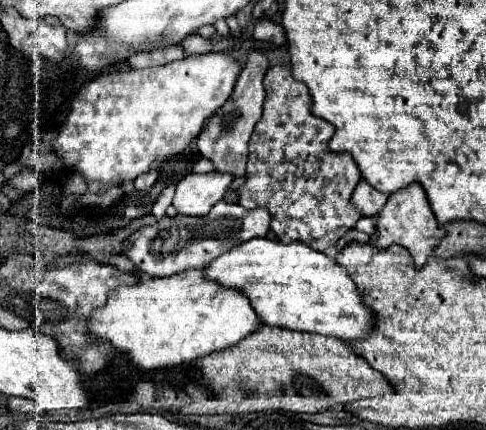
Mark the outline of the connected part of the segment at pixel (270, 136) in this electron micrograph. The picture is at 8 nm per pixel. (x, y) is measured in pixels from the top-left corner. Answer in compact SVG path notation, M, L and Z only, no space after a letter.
M275 66L265 74L263 80L265 86L265 104L263 104L263 116L255 126L255 132L249 142L249 164L247 164L247 176L245 184L237 190L239 204L245 208L267 208L271 214L271 230L275 236L289 244L295 240L301 240L309 244L313 250L325 252L335 242L355 226L355 222L361 218L361 212L357 212L349 198L361 180L361 172L357 164L351 160L349 154L331 152L327 148L327 140L333 136L335 128L311 114L311 94L303 82L297 82L291 76L289 66Z

